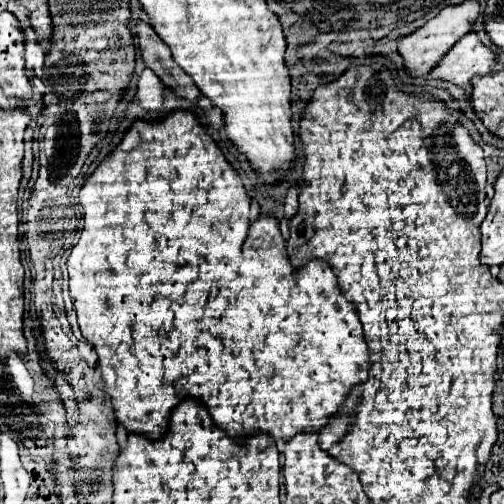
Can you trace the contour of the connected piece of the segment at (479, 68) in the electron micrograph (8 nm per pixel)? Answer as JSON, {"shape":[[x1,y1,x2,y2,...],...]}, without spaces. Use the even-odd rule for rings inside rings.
{"shape":[[469,32,439,60,429,78,449,80,461,86,465,92,471,92,471,78,489,74,495,66,497,56,493,50,479,40,477,32]]}

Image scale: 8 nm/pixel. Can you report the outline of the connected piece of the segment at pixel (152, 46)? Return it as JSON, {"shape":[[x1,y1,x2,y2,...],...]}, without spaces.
{"shape":[[135,20,135,34,139,38,139,50,145,66,149,66,165,86,193,86,189,74,173,62,169,46,155,34,155,30,145,20]]}

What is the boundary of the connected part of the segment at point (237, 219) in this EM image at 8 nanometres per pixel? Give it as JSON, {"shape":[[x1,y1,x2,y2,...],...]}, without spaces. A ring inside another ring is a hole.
{"shape":[[175,110,155,122,137,118,131,124,131,128,123,134,123,140,117,144,117,148,105,156,105,160,95,168,95,172,81,186,79,202,85,208,83,214,85,226,67,262,69,290,75,304,79,328,83,336,97,350,101,376,105,380,105,392,113,400,115,418,125,426,127,432,145,434,151,440,161,438,167,430,171,410,189,394,205,402,215,424,233,438,243,438,261,430,261,432,269,432,275,440,279,438,289,440,297,432,321,430,327,424,327,418,339,410,339,406,345,400,345,394,355,384,367,380,369,352,363,338,361,322,355,312,355,306,347,302,345,296,341,296,333,268,325,260,309,260,303,268,291,266,279,230,279,220,271,214,259,214,259,218,249,226,249,234,247,234,249,196,243,186,243,180,239,172,225,160,221,148,211,138,211,134,207,134,197,114,189,110]]}

